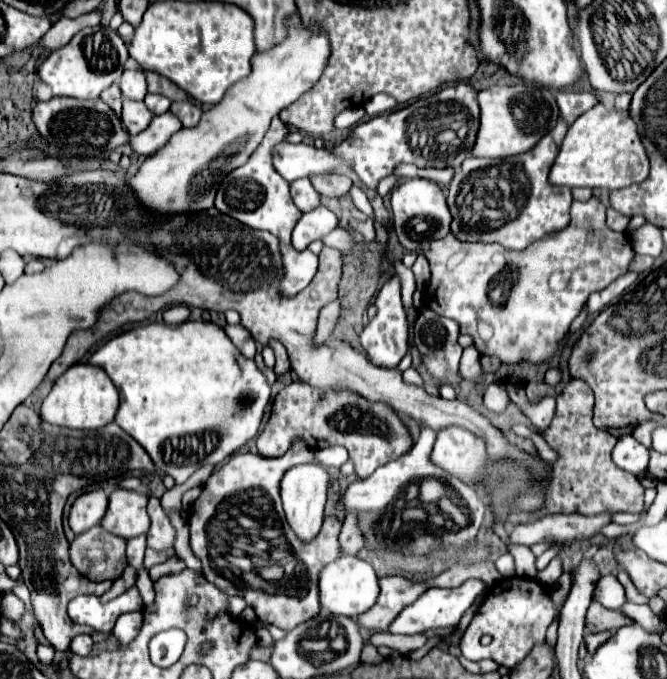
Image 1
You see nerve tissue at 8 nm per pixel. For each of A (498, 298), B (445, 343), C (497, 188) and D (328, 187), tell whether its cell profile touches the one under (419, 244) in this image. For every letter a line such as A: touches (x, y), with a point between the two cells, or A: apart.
A: touches (436, 240)
B: apart
C: touches (449, 210)
D: apart

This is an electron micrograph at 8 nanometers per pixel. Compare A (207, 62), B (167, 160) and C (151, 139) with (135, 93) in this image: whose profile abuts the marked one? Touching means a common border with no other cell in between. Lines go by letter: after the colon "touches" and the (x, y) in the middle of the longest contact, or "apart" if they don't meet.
A: touches (137, 62)
B: apart
C: apart

